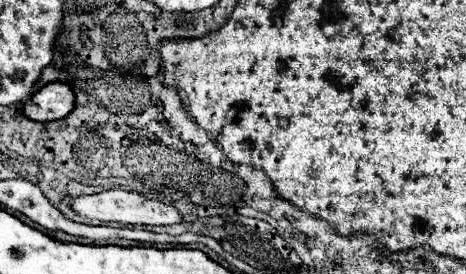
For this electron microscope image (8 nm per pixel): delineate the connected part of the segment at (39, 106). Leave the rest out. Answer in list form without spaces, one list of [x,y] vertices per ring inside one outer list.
[[[51,82],[43,86],[29,102],[25,102],[23,112],[27,118],[37,122],[51,122],[65,118],[75,108],[75,94],[67,84]]]

